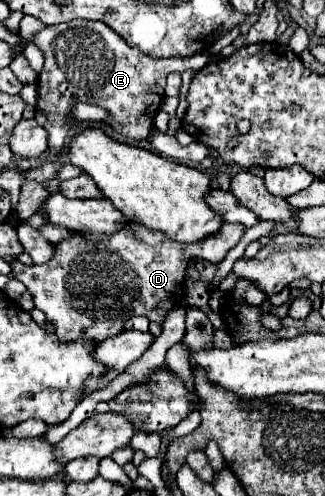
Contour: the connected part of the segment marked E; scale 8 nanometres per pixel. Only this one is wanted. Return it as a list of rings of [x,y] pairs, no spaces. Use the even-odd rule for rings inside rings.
[[[24,16],[18,34],[22,40],[32,40],[44,52],[46,58],[36,84],[40,94],[40,100],[36,104],[36,120],[42,128],[46,128],[48,148],[54,154],[58,154],[66,142],[66,134],[72,126],[68,110],[76,102],[92,102],[96,106],[102,106],[104,110],[110,112],[108,124],[114,130],[122,132],[128,138],[146,140],[150,134],[152,118],[158,112],[164,98],[166,76],[170,72],[200,70],[210,62],[208,52],[198,52],[182,60],[180,58],[154,60],[126,46],[126,42],[114,30],[94,20],[70,20],[48,26],[34,16]],[[72,96],[80,98],[72,100]]]

